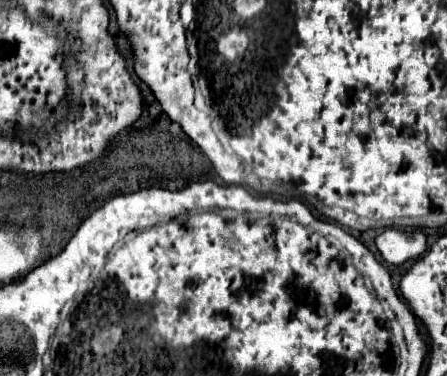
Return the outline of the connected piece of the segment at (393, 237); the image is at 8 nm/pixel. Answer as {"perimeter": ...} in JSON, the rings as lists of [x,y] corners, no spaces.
{"perimeter":[[[388,228],[376,238],[376,248],[388,264],[404,264],[426,252],[426,236],[422,232],[406,232]]]}

